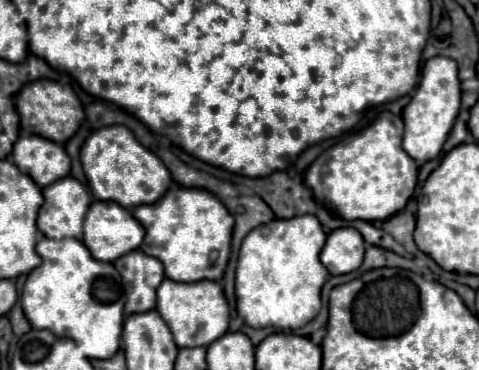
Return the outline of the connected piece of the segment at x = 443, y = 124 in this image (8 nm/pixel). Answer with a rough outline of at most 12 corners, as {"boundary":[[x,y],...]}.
{"boundary":[[432,57],[404,107],[404,151],[436,159],[460,109],[458,65]]}

